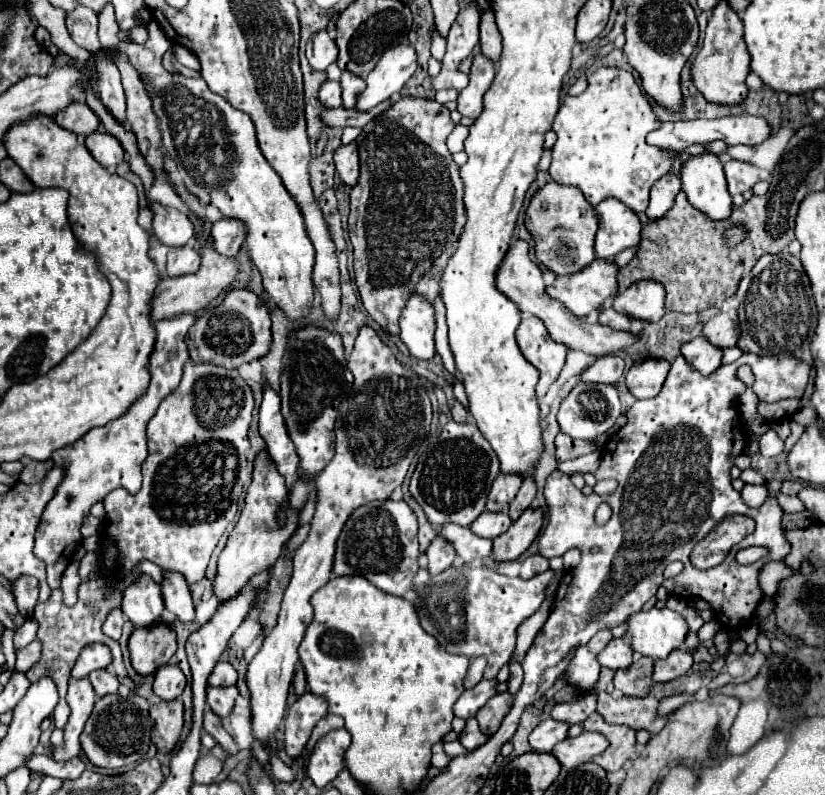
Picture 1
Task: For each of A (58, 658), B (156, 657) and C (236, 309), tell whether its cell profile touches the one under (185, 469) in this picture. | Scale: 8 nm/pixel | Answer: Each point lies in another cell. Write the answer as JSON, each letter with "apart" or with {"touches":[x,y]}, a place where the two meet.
{"A":{"touches":[106,581]},"B":"apart","C":{"touches":[212,363]}}

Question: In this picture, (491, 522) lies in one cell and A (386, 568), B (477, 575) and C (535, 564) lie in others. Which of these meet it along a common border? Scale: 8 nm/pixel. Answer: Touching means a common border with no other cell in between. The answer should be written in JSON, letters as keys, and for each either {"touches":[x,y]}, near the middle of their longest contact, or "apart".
{"A":"apart","B":"apart","C":"apart"}

